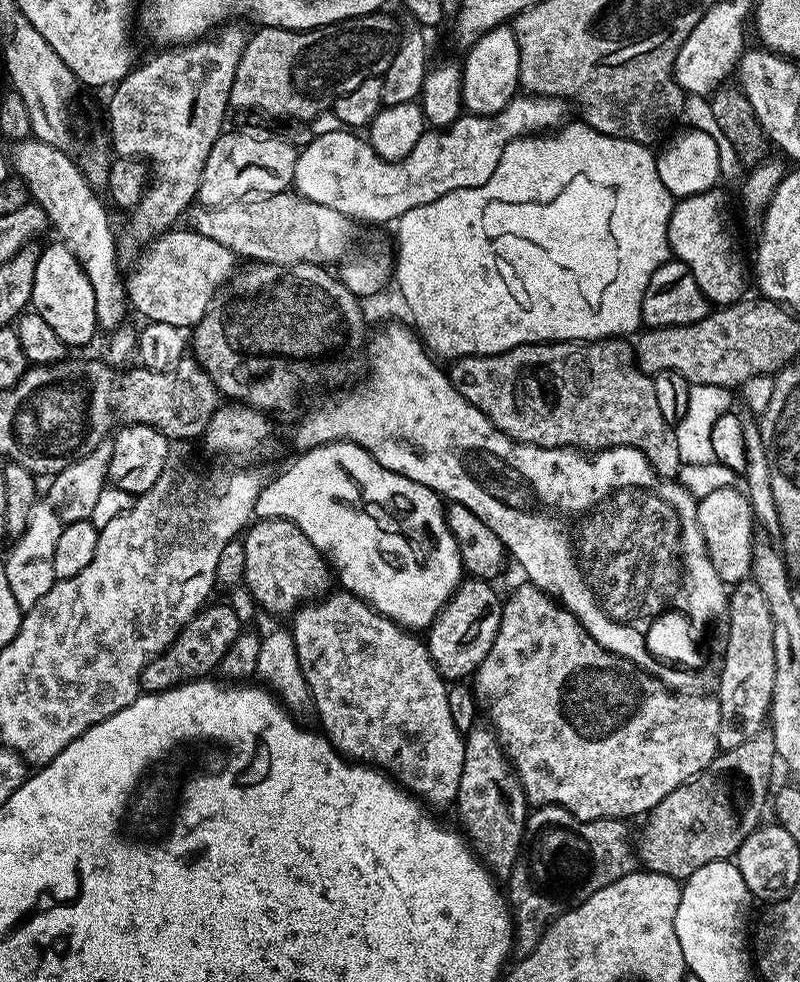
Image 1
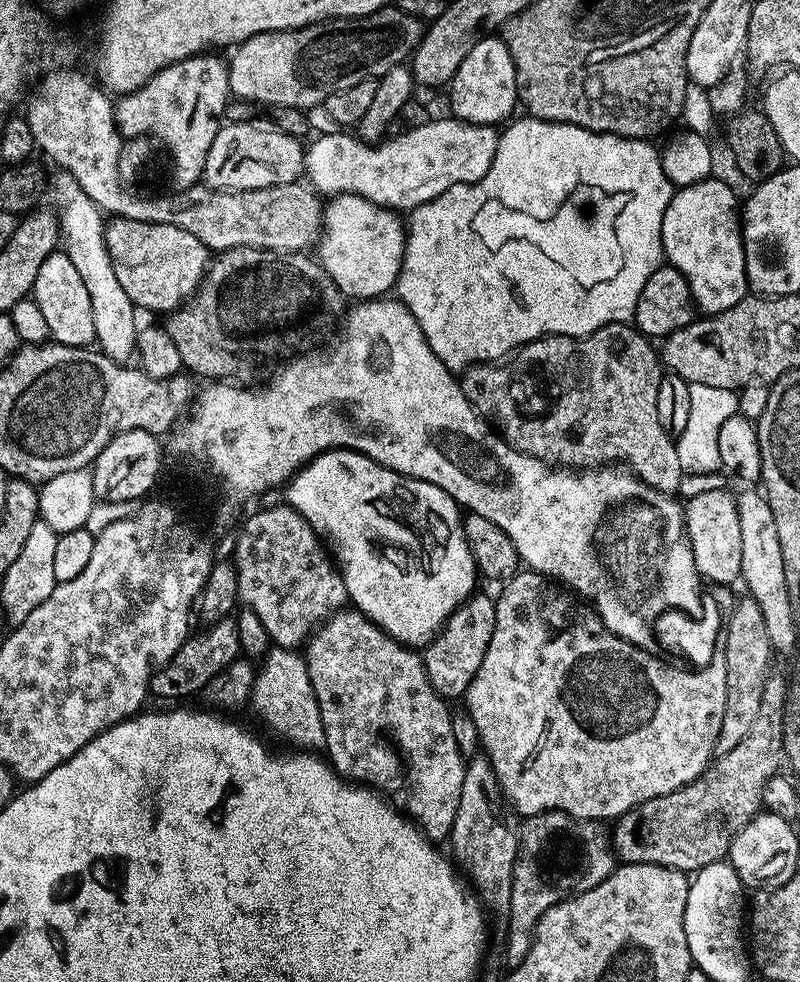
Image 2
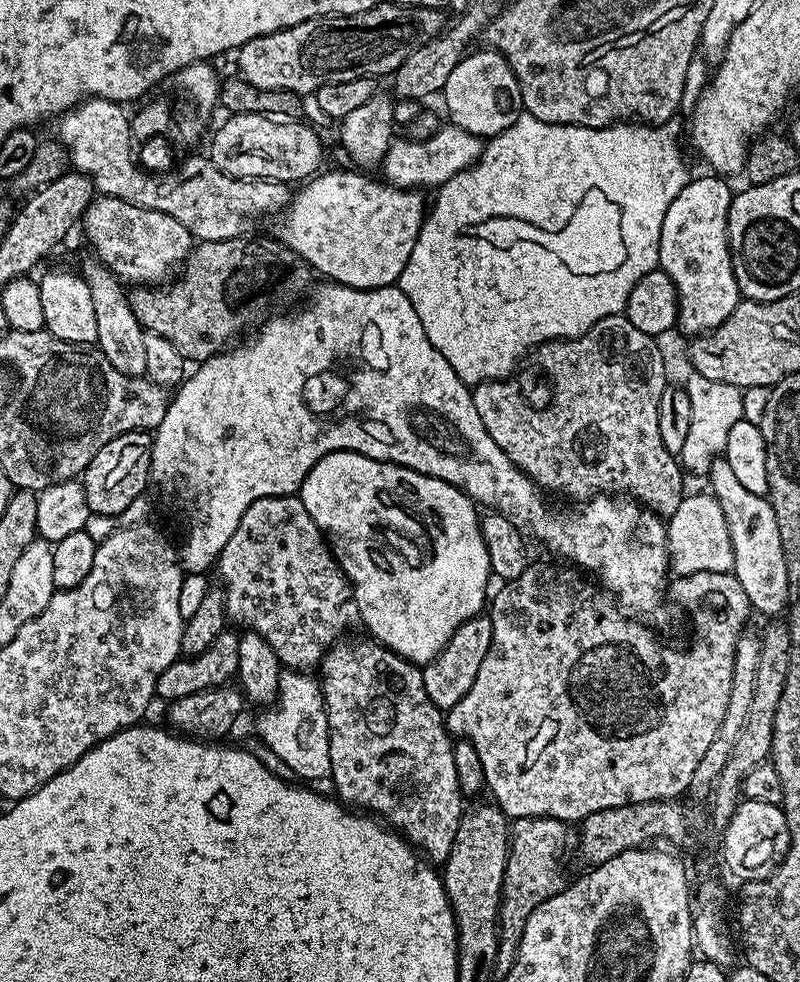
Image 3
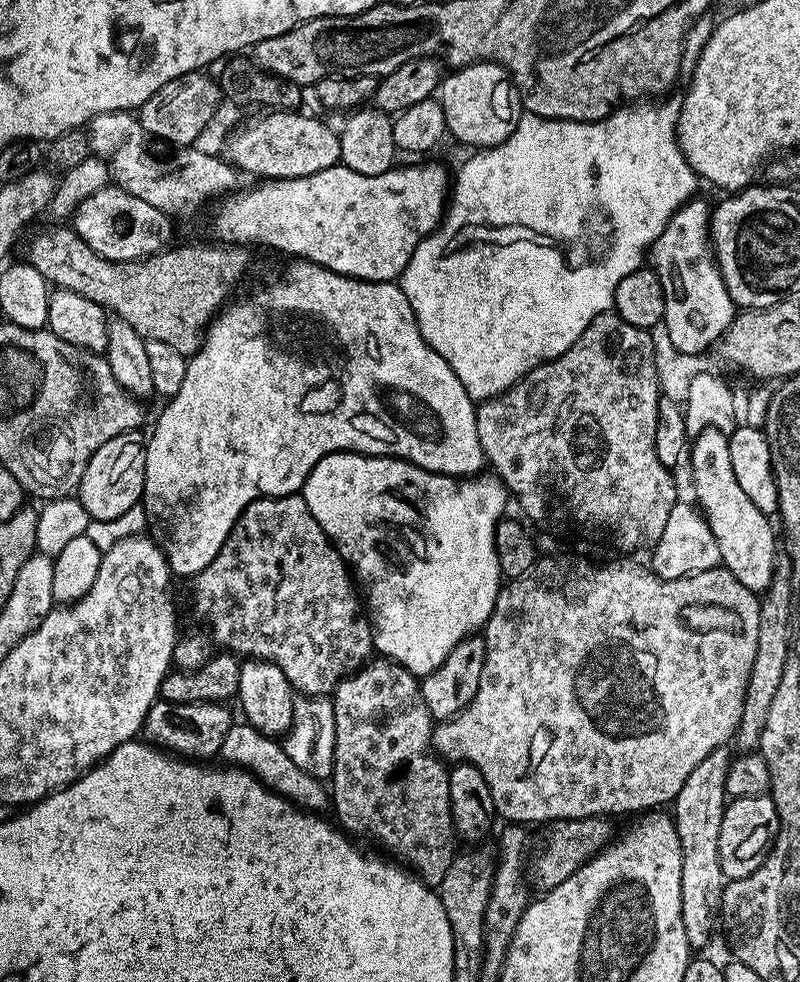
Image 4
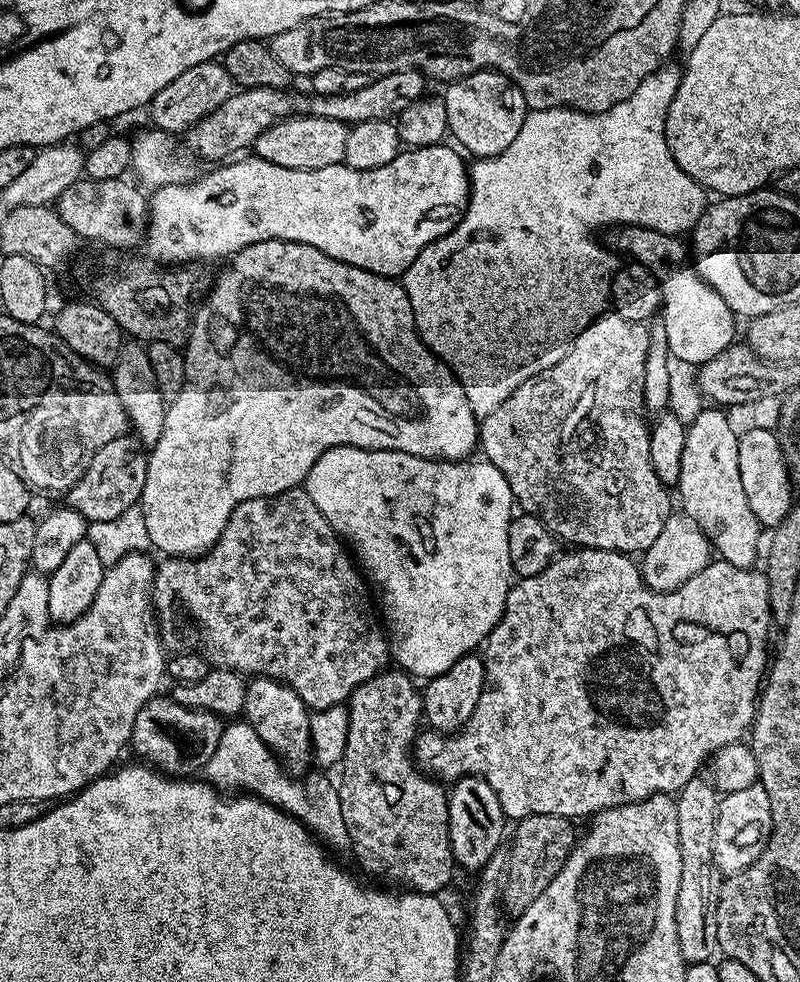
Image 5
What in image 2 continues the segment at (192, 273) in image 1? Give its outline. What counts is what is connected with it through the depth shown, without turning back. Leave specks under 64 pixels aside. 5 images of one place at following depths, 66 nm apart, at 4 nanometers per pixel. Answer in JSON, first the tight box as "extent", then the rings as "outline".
{"extent":[104,215,210,314],"outline":[[[113,215],[105,223],[104,241],[118,283],[126,290],[126,298],[143,311],[144,308],[161,314],[176,311],[196,295],[210,263],[210,249],[198,242],[194,234],[173,224]]]}

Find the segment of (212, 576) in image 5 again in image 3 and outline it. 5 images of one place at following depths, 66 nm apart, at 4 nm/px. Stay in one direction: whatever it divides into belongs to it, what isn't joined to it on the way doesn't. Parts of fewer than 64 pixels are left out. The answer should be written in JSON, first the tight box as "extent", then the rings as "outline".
{"extent":[218,495,360,669],"outline":[[[299,495],[267,496],[258,502],[254,502],[246,510],[246,514],[242,514],[242,522],[238,522],[238,530],[234,530],[234,535],[230,538],[230,542],[226,542],[218,561],[219,568],[220,579],[218,580],[225,592],[227,619],[232,622],[237,620],[241,624],[239,626],[241,629],[254,631],[262,638],[266,638],[266,642],[270,642],[274,654],[278,654],[280,663],[285,669],[315,669],[320,661],[323,660],[329,648],[347,633],[344,631],[360,624],[358,602],[352,593],[352,584],[348,580],[348,575],[341,570],[336,557],[332,555],[331,548],[328,547],[328,542],[325,540],[323,532],[314,522],[314,518],[310,518],[310,510],[306,510],[306,506],[300,501]]]}

